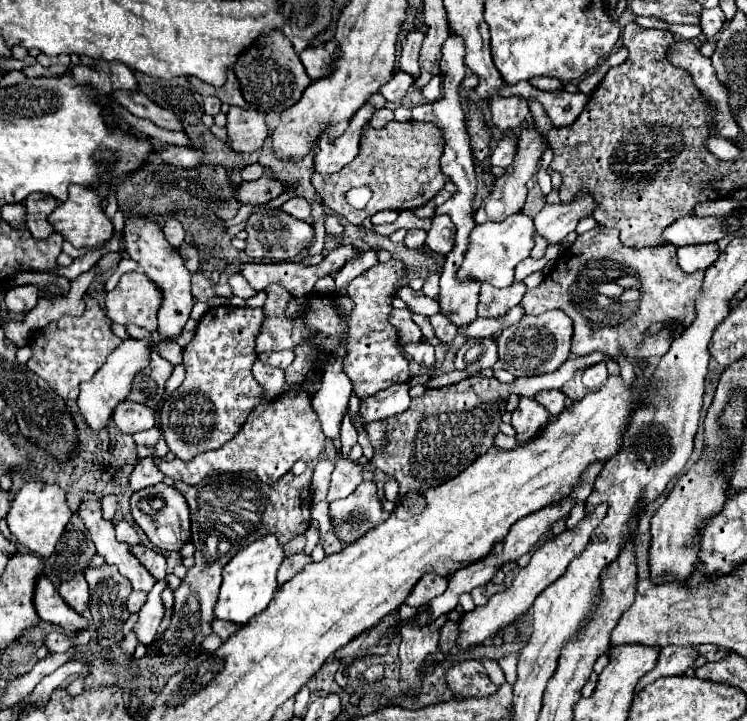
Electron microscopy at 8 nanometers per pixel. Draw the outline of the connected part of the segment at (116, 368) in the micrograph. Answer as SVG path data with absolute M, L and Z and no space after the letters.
M124 340L106 360L106 364L92 376L92 380L84 382L80 386L80 396L78 396L78 410L82 414L82 420L86 422L86 426L94 432L100 434L104 428L108 428L108 420L112 418L114 408L126 400L126 396L130 394L132 388L132 378L136 372L144 370L148 366L148 352L150 352L150 344L146 340Z

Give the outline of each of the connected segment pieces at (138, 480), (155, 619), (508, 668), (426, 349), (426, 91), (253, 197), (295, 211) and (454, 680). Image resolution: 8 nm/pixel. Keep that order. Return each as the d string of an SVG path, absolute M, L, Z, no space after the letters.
M144 458L140 460L140 464L136 464L136 468L132 470L132 476L130 476L130 486L134 490L142 490L146 486L154 486L154 484L160 484L164 480L164 474L156 468L154 460L152 458Z
M166 580L156 581L156 584L150 590L148 594L148 602L142 606L142 610L138 612L140 614L140 620L136 622L134 630L138 634L138 640L142 644L150 644L160 628L160 622L166 614L166 608L164 608L164 602L162 602L160 586L164 586L167 583Z
M519 653L506 654L506 656L502 656L502 662L498 662L500 668L504 670L504 676L506 676L506 682L508 682L508 684L514 684L517 680L517 663L519 656Z
M416 342L416 344L404 344L404 350L408 354L408 358L422 362L424 366L432 366L434 364L434 346L428 342Z
M434 76L424 88L422 88L422 94L424 94L424 98L428 98L428 100L438 100L440 98L440 76Z
M264 174L260 176L258 180L254 182L242 182L238 186L238 192L236 192L236 198L246 204L246 202L254 202L254 204L266 204L270 202L272 198L280 196L282 192L286 192L286 184L282 184L280 180L276 180L274 176L270 174Z
M292 196L288 202L284 202L282 206L280 206L284 212L288 212L288 214L292 214L292 216L296 216L298 220L310 220L312 218L312 208L310 208L310 204L308 204L308 200L304 200L304 198L300 198L300 196Z
M464 660L452 668L448 668L448 684L456 696L486 696L496 690L492 680L488 678L484 666L476 660Z

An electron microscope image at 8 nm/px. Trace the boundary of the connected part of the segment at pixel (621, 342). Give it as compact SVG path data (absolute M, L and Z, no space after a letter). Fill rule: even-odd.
M596 226L594 230L580 234L576 238L576 242L568 250L562 252L554 270L548 276L544 276L544 280L538 288L528 290L524 294L520 306L524 308L526 314L532 314L532 316L542 314L542 312L552 310L552 308L564 310L574 320L574 336L572 336L572 354L574 356L588 356L588 354L600 352L600 354L610 356L610 358L616 358L618 354L626 354L630 358L650 358L650 356L664 356L664 352L668 352L672 340L682 334L682 328L692 324L692 320L696 316L696 296L700 294L702 282L704 282L704 270L698 270L694 274L686 274L678 266L674 246L656 246L656 248L642 248L642 250L628 248L628 246L620 244L618 232L614 228ZM604 266L606 268L610 268L610 266L618 266L618 268L628 268L630 266L630 268L634 268L636 278L640 280L640 300L624 304L620 300L600 296L590 286L590 280L598 278L598 268L604 270ZM654 322L676 322L676 324L682 324L682 328L678 328L676 332L660 332L656 336L646 338L644 330Z

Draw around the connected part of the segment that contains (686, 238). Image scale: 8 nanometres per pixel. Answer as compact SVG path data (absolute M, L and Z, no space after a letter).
M686 216L676 220L664 230L666 244L674 246L690 246L690 244L704 244L704 242L718 242L724 238L726 232L720 228L718 218L696 218Z

